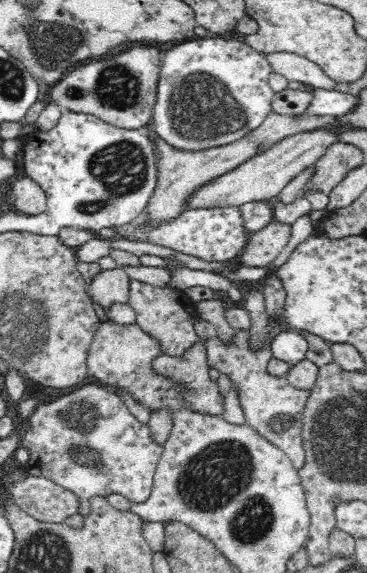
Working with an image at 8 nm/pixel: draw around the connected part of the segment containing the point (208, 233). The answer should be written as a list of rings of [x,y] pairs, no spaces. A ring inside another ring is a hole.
[[[239,206],[186,209],[174,221],[169,220],[155,227],[142,223],[135,228],[134,234],[140,242],[149,241],[166,246],[208,262],[228,261],[240,256],[250,236],[245,230]]]

